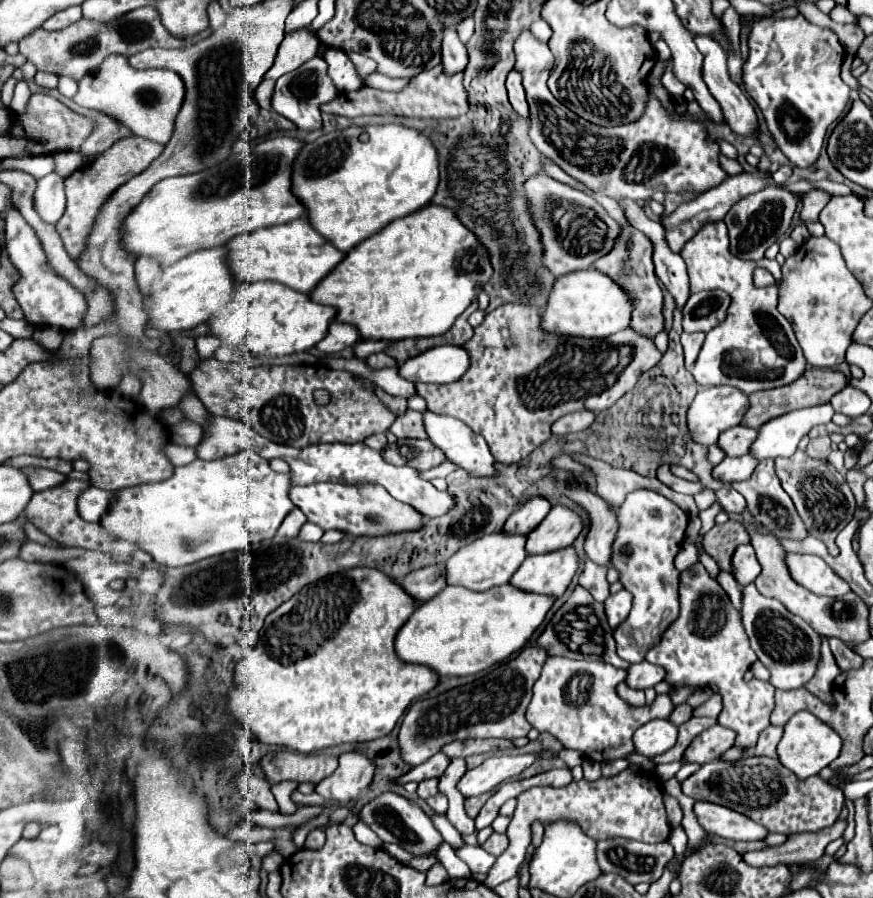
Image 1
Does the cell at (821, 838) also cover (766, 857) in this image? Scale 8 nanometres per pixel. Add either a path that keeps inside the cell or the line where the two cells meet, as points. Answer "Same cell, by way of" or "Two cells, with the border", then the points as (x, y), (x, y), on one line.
Same cell, by way of (821, 843), (803, 853)

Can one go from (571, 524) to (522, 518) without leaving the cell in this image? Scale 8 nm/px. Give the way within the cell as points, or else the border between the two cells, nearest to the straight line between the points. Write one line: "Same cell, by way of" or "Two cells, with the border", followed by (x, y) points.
Two cells, with the border (526, 536), (531, 531), (534, 531), (535, 527), (543, 519), (546, 519), (552, 507)

